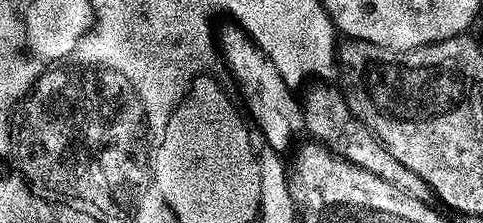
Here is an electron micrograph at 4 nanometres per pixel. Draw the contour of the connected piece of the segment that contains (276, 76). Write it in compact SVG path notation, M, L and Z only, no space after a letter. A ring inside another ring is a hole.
M228 24L221 26L219 31L217 29L218 56L225 69L231 72L231 77L239 88L238 100L246 116L253 125L255 120L254 128L256 130L259 128L263 132L268 147L277 149L286 143L291 133L303 129L303 111L300 102L291 95L292 86L282 77L281 71L270 61L266 52L255 44L250 34L239 24Z

